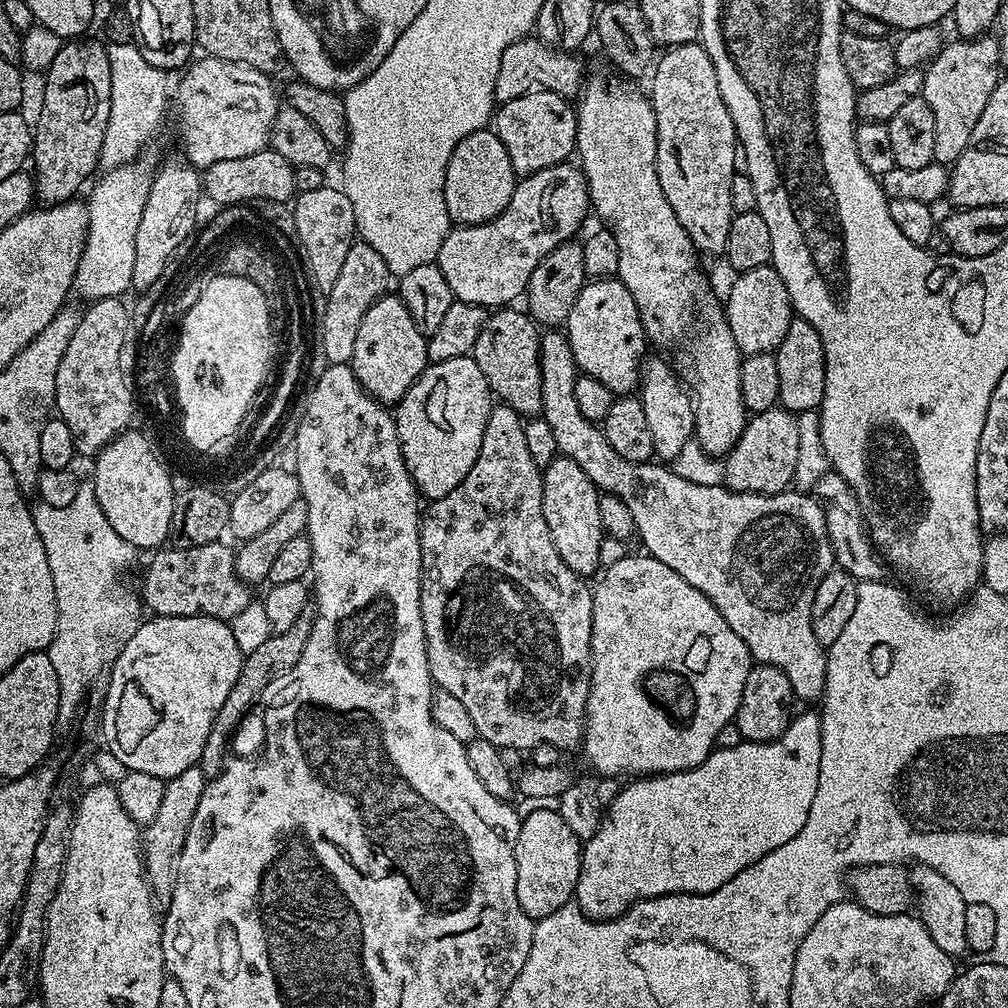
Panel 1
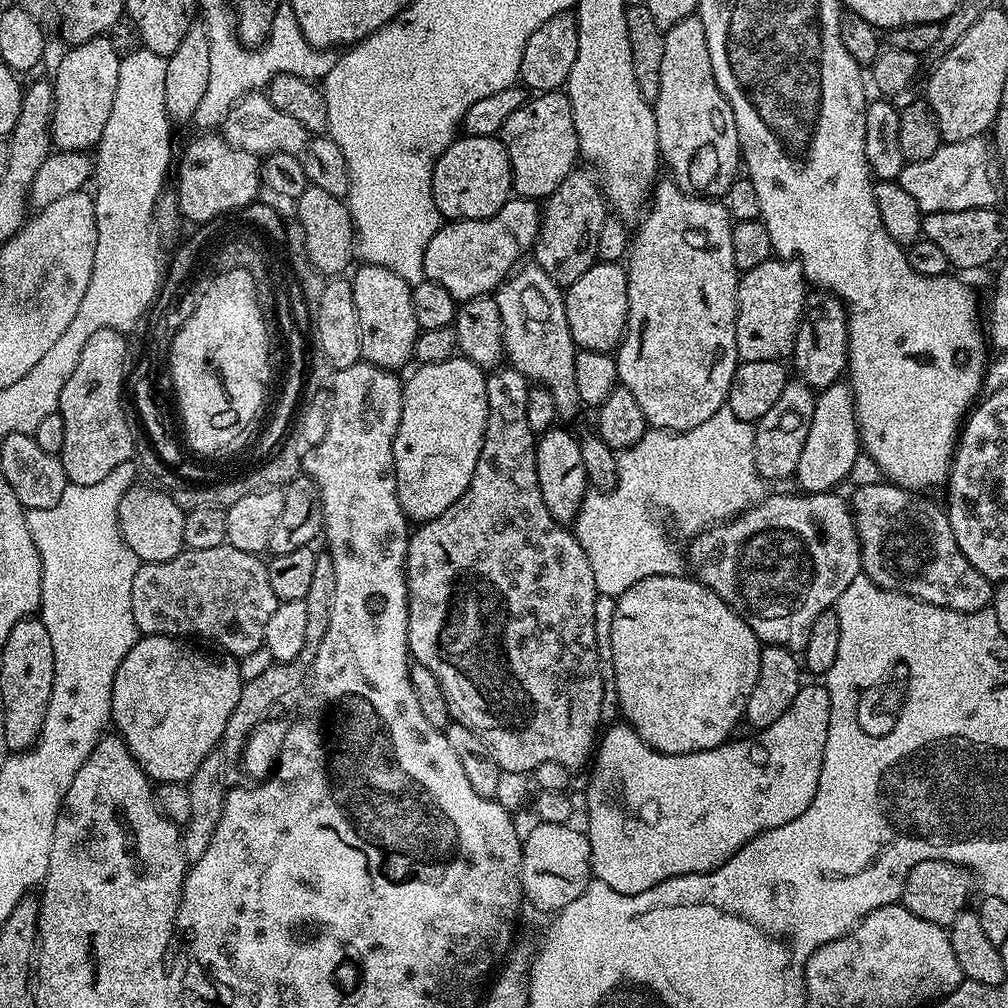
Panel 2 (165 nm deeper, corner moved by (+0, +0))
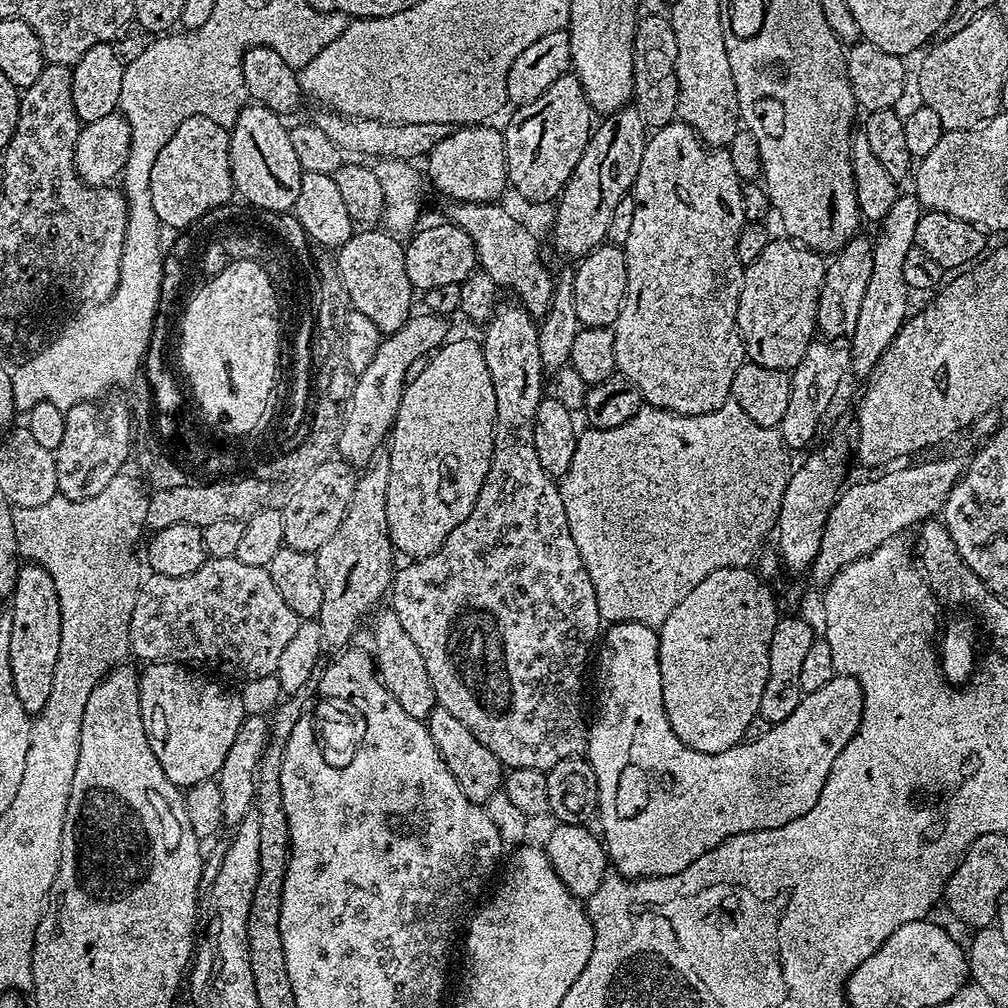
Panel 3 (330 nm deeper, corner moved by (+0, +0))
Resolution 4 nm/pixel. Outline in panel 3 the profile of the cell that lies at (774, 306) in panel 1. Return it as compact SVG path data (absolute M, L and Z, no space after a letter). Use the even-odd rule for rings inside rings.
M791 238L783 239L769 239L766 250L745 267L736 326L751 363L791 370L802 362L802 354L806 354L818 332L816 311L826 260L821 253Z

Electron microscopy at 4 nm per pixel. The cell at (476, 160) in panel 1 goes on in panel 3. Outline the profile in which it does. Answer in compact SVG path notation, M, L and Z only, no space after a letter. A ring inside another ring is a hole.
M460 126L449 136L442 138L438 146L429 152L426 157L428 163L428 176L432 184L444 196L449 196L449 201L461 204L490 204L501 199L504 188L509 187L508 167L506 166L506 154L504 153L504 134L499 127L492 126Z

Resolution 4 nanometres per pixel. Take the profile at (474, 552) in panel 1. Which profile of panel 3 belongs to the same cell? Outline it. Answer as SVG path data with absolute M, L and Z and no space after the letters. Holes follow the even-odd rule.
M519 302L511 303L497 303L491 320L482 328L486 370L490 370L490 382L494 382L494 402L496 403L496 425L492 428L492 457L486 482L482 482L482 490L478 490L474 510L466 514L466 522L454 526L454 530L450 530L443 545L438 546L434 554L405 563L408 565L401 572L399 569L393 575L390 585L390 600L392 596L390 610L398 614L398 622L402 622L406 634L410 634L414 646L418 646L418 650L422 653L422 658L426 662L426 674L430 674L430 682L434 686L437 705L450 710L454 718L462 721L470 729L470 734L474 734L474 738L478 738L478 742L482 742L482 746L486 746L486 750L490 750L490 754L494 754L494 758L498 758L505 769L525 768L546 773L555 763L562 762L563 759L579 757L585 751L588 728L586 716L584 720L584 704L580 701L584 696L584 667L587 664L589 667L594 645L602 632L602 621L598 610L598 600L594 594L594 584L590 582L590 574L584 568L582 556L578 554L578 546L574 546L574 538L566 522L566 506L562 506L560 485L549 476L542 462L538 462L538 453L534 450L536 411L546 392L546 373L538 358L538 324Z

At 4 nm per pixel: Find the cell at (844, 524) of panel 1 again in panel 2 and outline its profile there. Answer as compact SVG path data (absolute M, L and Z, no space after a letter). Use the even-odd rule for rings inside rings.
M881 482L874 485L862 485L855 489L856 493L850 496L850 507L852 517L856 523L856 533L860 539L860 567L863 575L869 576L880 588L885 588L891 592L904 592L907 596L912 596L915 600L925 600L934 606L942 606L950 610L958 610L959 612L982 612L991 605L992 593L994 591L993 581L988 580L982 573L976 572L974 566L967 561L966 555L962 554L962 550L958 548L955 541L954 533L948 521L948 513L943 507L940 508L932 500L927 500L927 495L913 494L906 488L899 488L891 482Z

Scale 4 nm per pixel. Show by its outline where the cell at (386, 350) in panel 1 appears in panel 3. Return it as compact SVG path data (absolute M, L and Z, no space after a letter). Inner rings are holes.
M356 230L334 256L353 309L366 314L381 334L398 330L414 312L414 289L410 278L406 278L404 244L396 240L399 239L387 230Z

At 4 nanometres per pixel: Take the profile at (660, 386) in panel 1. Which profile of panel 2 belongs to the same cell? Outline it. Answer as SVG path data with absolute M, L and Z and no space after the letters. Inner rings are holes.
M661 179L657 183L643 213L644 221L640 229L635 229L630 240L630 251L626 257L626 271L628 274L628 321L624 327L624 338L615 349L616 365L620 375L619 383L626 390L634 394L638 406L642 406L642 414L647 418L653 429L665 432L685 432L694 426L702 426L710 414L725 407L730 390L730 382L736 373L736 365L740 355L736 349L736 286L738 283L738 269L734 262L734 242L732 241L733 218L728 212L727 203L716 198L698 196L685 192L675 179Z

